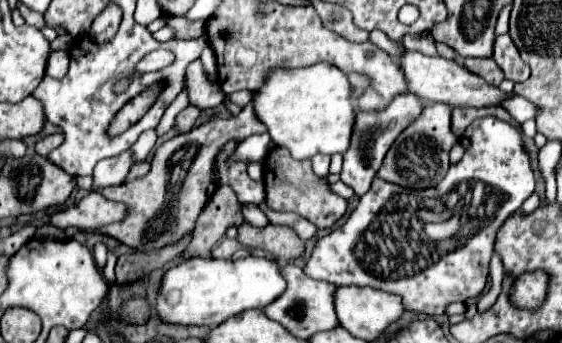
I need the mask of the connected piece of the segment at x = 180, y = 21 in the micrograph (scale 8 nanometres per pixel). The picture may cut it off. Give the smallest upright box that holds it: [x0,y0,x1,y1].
[167,16,205,40]

